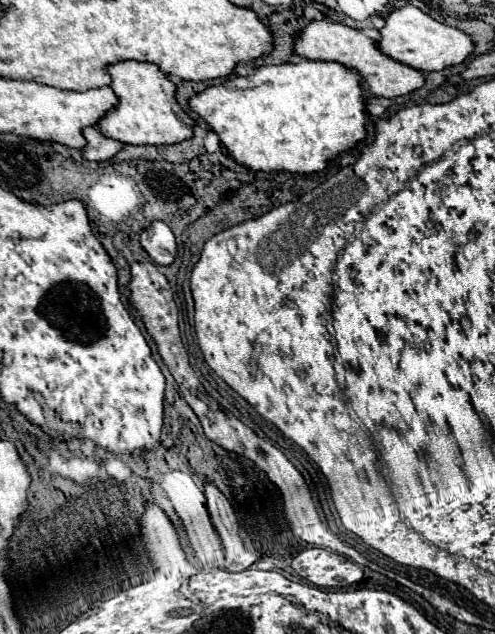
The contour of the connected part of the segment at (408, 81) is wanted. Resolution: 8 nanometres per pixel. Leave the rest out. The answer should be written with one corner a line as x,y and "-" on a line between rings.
326,19
310,21
302,31
298,31
294,37
294,55
316,61
336,61
348,69
358,71
362,77
362,89
376,97
398,97
424,85
424,75
420,71
396,63
394,59
380,53
374,39
368,39
358,29
346,27
342,23
330,23

